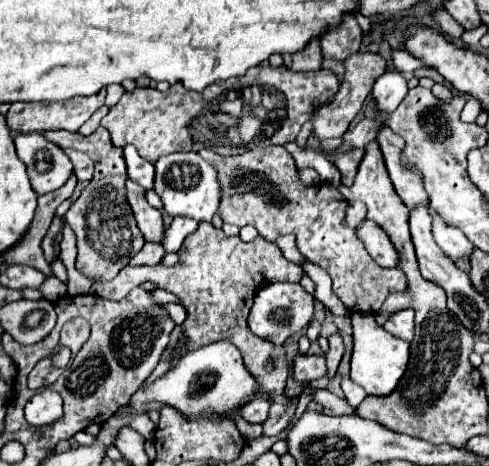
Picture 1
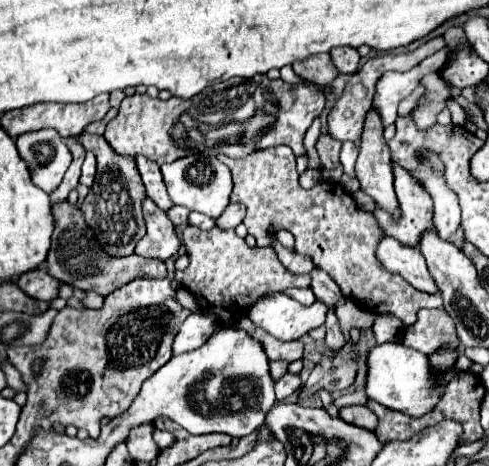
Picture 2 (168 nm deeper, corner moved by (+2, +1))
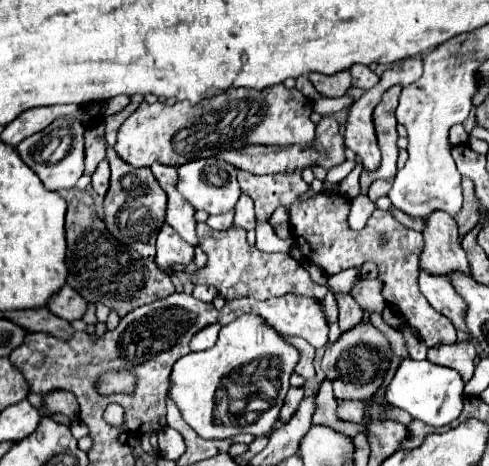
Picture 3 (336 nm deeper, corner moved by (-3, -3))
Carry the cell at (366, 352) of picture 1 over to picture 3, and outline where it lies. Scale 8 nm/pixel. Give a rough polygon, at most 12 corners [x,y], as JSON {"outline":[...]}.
{"outline":[[428,360],[400,362],[392,406],[430,426],[454,422],[464,382]]}

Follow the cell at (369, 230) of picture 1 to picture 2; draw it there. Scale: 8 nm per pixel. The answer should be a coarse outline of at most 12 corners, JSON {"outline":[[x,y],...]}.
{"outline":[[391,236],[377,244],[385,270],[399,274],[413,288],[439,290],[429,278],[417,246]]}

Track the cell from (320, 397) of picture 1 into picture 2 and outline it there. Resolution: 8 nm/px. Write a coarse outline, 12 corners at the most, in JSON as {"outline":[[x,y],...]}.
{"outline":[[343,406],[339,418],[375,430],[375,416],[365,406]]}

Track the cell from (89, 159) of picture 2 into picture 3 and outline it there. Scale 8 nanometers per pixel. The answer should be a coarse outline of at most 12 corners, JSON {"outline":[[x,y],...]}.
{"outline":[[108,160],[98,164],[92,174],[92,188],[100,196],[110,186],[110,166]]}

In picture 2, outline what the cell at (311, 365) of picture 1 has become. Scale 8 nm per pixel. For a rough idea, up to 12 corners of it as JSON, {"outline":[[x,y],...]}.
{"outline":[[287,372],[275,382],[277,400],[289,398],[301,388],[299,374]]}

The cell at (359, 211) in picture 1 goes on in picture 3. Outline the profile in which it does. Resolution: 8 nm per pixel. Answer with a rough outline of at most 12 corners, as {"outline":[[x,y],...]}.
{"outline":[[426,218],[420,266],[428,274],[470,274],[454,218]]}

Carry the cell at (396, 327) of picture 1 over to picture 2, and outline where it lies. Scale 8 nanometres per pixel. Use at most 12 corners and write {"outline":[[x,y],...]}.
{"outline":[[443,308],[419,310],[401,342],[431,354],[447,342],[459,346]]}

